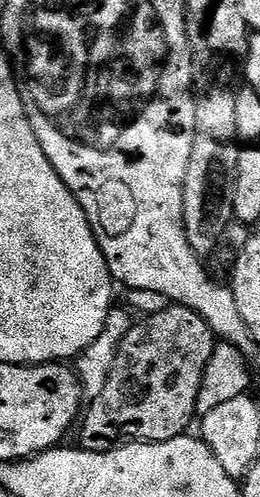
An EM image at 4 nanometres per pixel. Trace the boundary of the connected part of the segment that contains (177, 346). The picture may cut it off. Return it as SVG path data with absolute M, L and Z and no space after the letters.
M169 304L161 313L145 316L141 321L144 322L133 324L120 340L116 357L108 370L106 387L91 402L92 410L83 414L84 427L80 431L79 444L95 453L105 453L125 443L169 441L183 437L189 432L192 416L198 413L206 363L210 363L210 355L218 344L216 334L202 315L181 305Z

